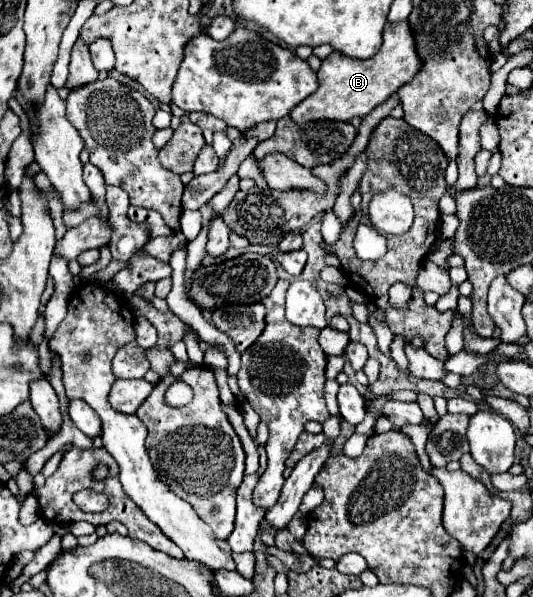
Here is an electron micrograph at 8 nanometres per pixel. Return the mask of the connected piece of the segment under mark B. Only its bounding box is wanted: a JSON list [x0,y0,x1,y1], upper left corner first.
[290,20,422,124]

